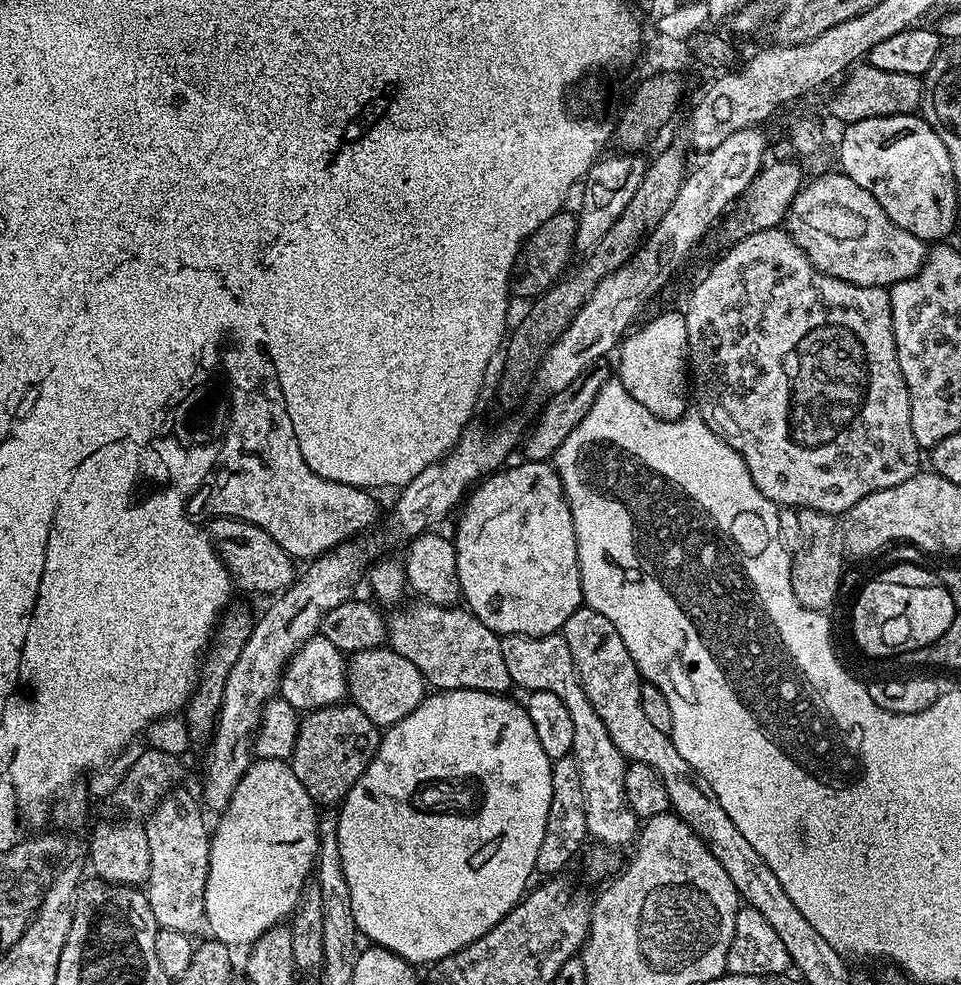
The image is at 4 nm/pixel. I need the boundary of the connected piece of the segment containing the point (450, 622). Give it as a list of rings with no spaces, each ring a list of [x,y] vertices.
[[[416,602],[411,610],[396,615],[392,620],[389,619],[386,642],[396,654],[402,655],[402,658],[407,658],[411,664],[418,667],[425,683],[437,691],[478,689],[503,695],[513,687],[510,672],[503,661],[501,637],[483,626],[481,620],[466,608]]]

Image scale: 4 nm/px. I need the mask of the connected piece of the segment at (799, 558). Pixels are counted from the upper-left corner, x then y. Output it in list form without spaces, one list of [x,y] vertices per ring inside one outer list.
[[[801,508],[797,511],[802,544],[792,554],[792,590],[794,598],[811,612],[827,613],[840,592],[840,556],[838,524],[826,512]]]

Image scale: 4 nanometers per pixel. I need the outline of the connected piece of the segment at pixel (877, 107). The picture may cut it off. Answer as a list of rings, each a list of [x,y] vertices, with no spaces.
[[[856,66],[851,69],[843,77],[844,85],[833,94],[828,100],[828,112],[836,120],[841,120],[841,125],[847,126],[853,124],[854,122],[862,122],[862,118],[882,118],[883,116],[911,116],[913,114],[919,113],[921,111],[922,105],[924,103],[924,81],[919,76],[914,74],[898,74],[897,72],[891,72],[890,70],[878,70],[877,68],[871,66]]]

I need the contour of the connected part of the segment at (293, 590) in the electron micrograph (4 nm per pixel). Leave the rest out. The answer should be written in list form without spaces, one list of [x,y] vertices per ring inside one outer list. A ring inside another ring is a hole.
[[[514,422],[500,425],[483,440],[478,424],[468,425],[451,451],[451,455],[456,456],[456,462],[450,462],[449,457],[444,457],[437,464],[426,466],[422,474],[418,474],[413,481],[399,489],[400,497],[392,508],[392,517],[382,528],[373,527],[351,542],[340,544],[316,557],[305,567],[308,569],[305,572],[303,569],[302,575],[293,580],[289,588],[279,593],[273,599],[276,601],[258,616],[253,623],[252,633],[226,680],[214,735],[210,740],[212,749],[208,752],[208,769],[204,772],[204,796],[202,795],[203,807],[209,813],[219,814],[226,810],[238,782],[252,765],[256,731],[260,729],[264,707],[280,691],[284,667],[310,637],[319,633],[320,623],[328,611],[357,595],[356,587],[362,584],[369,567],[381,559],[381,543],[384,537],[390,542],[396,539],[407,542],[413,536],[421,536],[422,533],[440,526],[436,524],[442,523],[452,511],[453,515],[469,491],[466,484],[468,460],[472,460],[472,478],[478,482],[505,465],[504,460],[514,446],[519,445],[521,438],[522,432],[520,434],[520,428]]]

